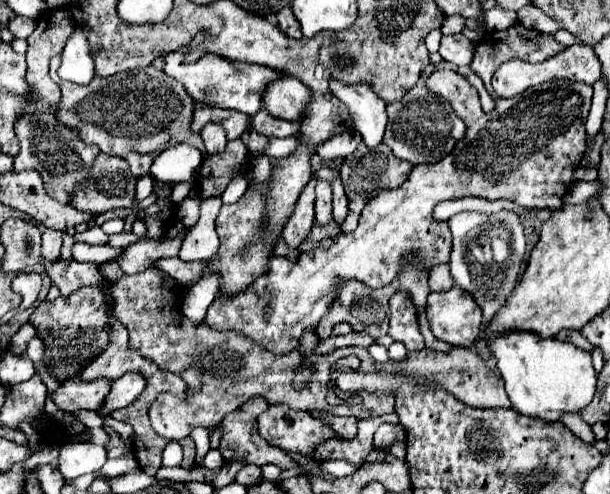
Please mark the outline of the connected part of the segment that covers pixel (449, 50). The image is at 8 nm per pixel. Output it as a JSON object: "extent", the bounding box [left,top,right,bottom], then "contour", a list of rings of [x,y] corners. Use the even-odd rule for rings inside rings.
{"extent":[439,34,475,66],"contour":[[[463,34],[443,36],[441,48],[439,48],[441,58],[447,62],[453,62],[455,66],[469,66],[473,60],[473,52],[475,52],[475,46],[469,40],[465,40]],[[465,46],[467,46],[467,52],[463,52]]]}

